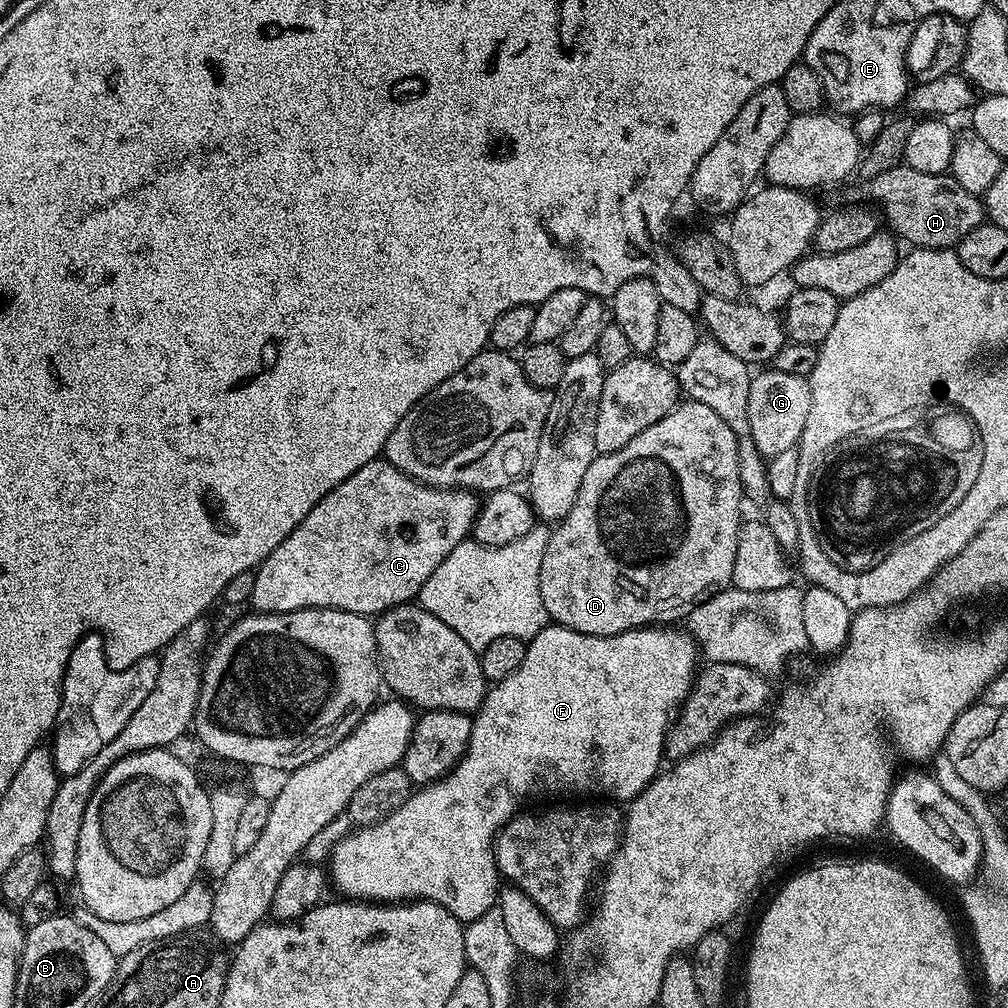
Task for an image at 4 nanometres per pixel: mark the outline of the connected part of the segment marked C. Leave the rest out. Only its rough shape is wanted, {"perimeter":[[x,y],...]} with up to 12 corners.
{"perimeter":[[374,459],[255,569],[256,612],[372,618],[469,539],[477,493]]}

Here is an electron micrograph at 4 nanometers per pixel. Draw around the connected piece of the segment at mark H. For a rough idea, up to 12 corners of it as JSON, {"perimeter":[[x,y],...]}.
{"perimeter":[[901,166],[863,181],[908,246],[955,249],[986,220],[950,174]]}

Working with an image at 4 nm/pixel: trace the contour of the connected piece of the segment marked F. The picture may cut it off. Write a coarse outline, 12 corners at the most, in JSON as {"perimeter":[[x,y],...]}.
{"perimeter":[[549,623],[441,780],[341,838],[352,902],[498,900],[527,796],[631,802],[698,671],[680,626]]}

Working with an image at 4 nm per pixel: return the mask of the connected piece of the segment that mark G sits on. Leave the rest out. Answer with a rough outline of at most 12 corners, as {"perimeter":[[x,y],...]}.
{"perimeter":[[775,370],[750,382],[750,434],[761,456],[797,447],[807,379]]}

